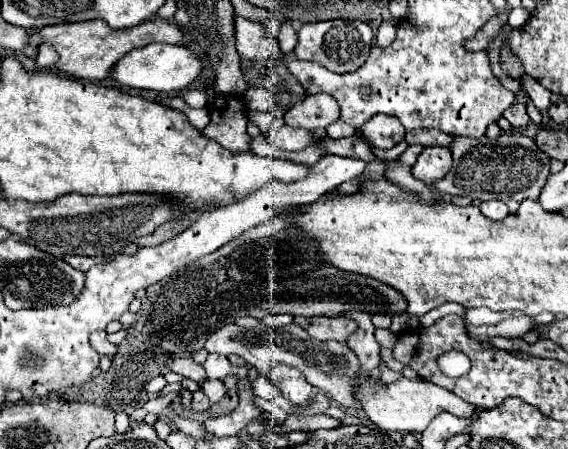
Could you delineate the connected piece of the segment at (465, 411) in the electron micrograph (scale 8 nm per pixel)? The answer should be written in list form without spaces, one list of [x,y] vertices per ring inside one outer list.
[[[401,377],[399,381],[389,383],[389,385],[383,385],[379,381],[359,381],[359,389],[363,391],[363,397],[359,399],[359,401],[363,401],[363,411],[369,415],[369,419],[379,429],[385,429],[385,431],[399,431],[399,433],[415,433],[417,431],[417,433],[421,433],[423,429],[427,429],[431,419],[443,411],[453,413],[457,417],[471,417],[477,411],[475,405],[469,405],[455,393],[451,393],[439,385],[427,383],[423,379],[409,381],[409,379]]]

